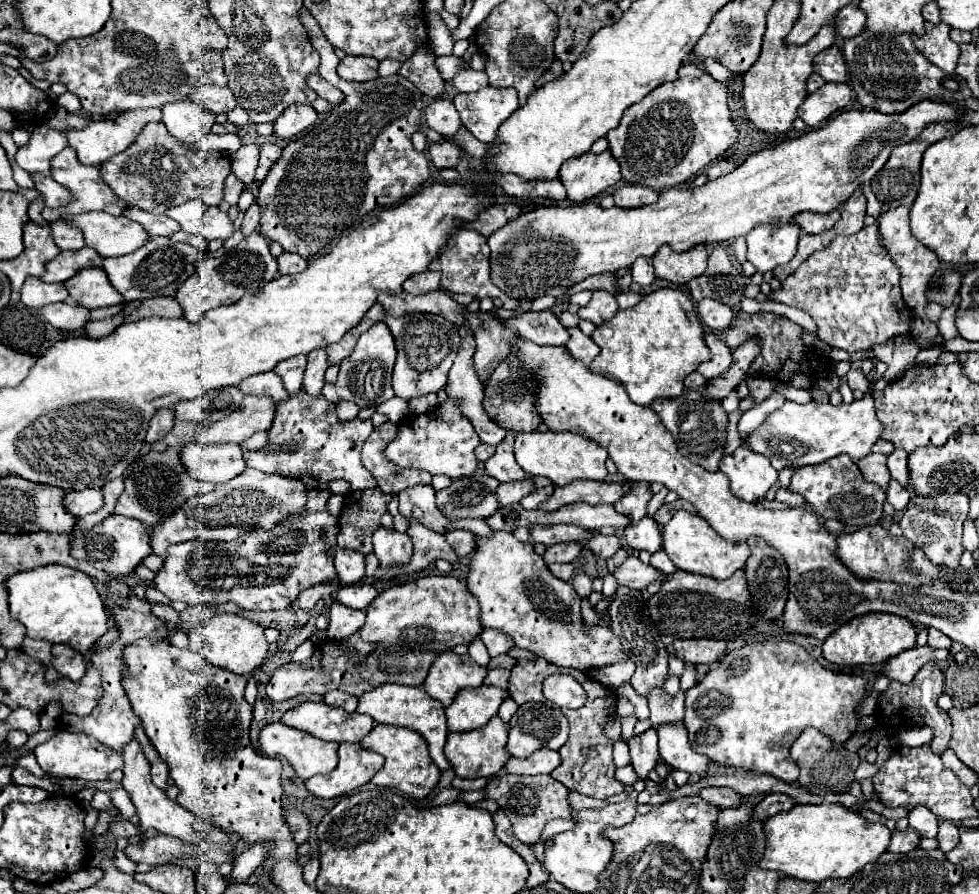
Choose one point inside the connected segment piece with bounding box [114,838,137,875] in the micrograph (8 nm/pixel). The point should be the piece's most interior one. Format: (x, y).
(121, 861)

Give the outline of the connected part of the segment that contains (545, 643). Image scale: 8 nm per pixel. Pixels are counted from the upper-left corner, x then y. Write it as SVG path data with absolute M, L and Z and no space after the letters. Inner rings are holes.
M496 531L492 539L478 539L466 581L480 601L482 625L508 633L516 647L528 649L554 665L580 671L626 659L610 627L584 623L580 595L574 587L556 579L542 557L534 553L532 543L520 543L512 533Z

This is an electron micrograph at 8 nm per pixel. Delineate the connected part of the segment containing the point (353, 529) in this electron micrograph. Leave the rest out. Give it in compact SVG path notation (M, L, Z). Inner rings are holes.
M380 489L350 491L344 497L344 507L338 519L338 547L354 551L372 551L372 535L380 527L380 517L388 511L392 495Z

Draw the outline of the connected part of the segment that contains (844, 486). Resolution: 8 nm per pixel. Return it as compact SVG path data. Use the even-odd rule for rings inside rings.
M836 455L834 459L820 465L794 469L788 489L800 493L818 517L832 517L848 527L874 525L882 517L882 503L886 501L886 493L878 485L868 483L848 455Z

